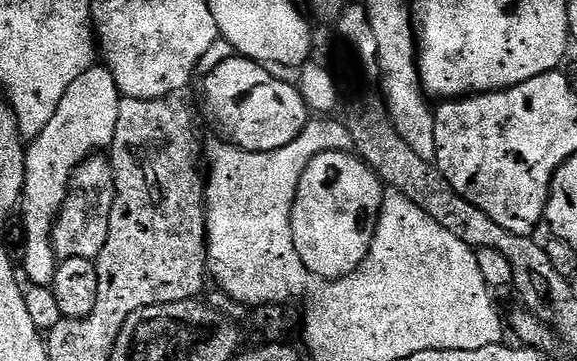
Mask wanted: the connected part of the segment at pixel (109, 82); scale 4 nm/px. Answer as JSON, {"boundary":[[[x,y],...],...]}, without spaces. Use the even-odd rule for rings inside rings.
{"boundary":[[[104,65],[90,67],[68,85],[68,93],[64,93],[52,121],[44,125],[44,133],[38,134],[26,147],[26,180],[20,200],[22,227],[26,230],[26,256],[22,263],[26,266],[29,282],[35,287],[49,287],[54,282],[56,256],[52,229],[70,178],[83,160],[109,148],[116,133],[116,117],[120,117],[123,98],[112,73]]]}

